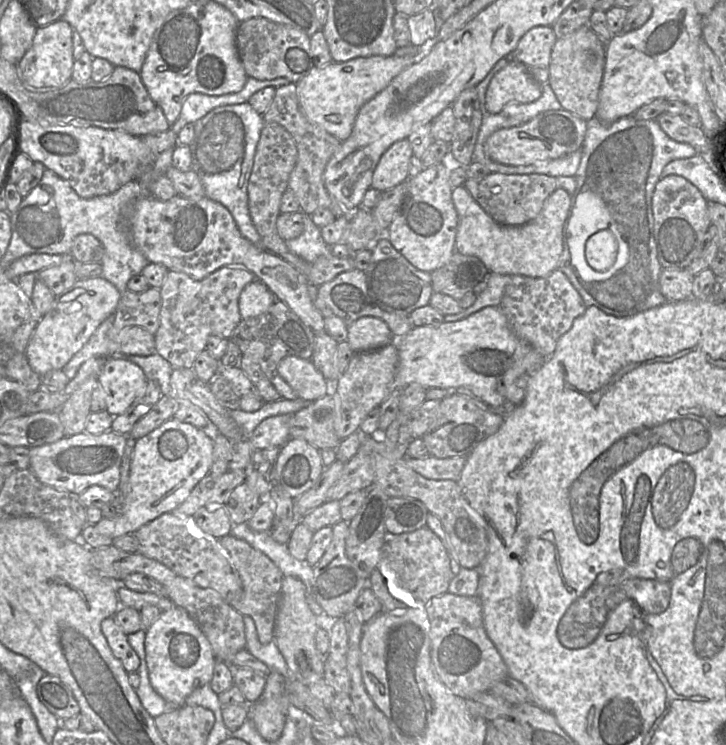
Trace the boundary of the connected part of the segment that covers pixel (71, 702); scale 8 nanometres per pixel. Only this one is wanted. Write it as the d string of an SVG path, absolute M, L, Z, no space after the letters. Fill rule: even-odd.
M45 674L36 684L39 701L59 720L81 713L71 689L57 676Z

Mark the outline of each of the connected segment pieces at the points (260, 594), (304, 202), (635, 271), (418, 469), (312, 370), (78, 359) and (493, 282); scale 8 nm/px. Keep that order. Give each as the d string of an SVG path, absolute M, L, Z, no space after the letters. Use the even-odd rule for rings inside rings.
M227 535L220 538L223 547L228 551L230 563L237 571L241 582L241 592L234 593L229 604L242 615L249 616L255 625L258 641L266 644L274 639L274 629L281 595L284 574L262 552L251 547L247 542L234 536Z
M296 85L276 87L275 96L267 111L262 115L265 123L283 126L293 137L297 147L296 164L290 174L287 189L294 195L300 205L300 212L312 214L318 208L326 208L337 217L348 217L353 210L342 209L329 195L324 184L324 171L331 157L342 142L317 125L310 123L299 106Z
M541 84L541 88L541 96L534 102L512 102L505 105L500 113L487 112L477 135L472 160L481 163L490 172L544 174L551 177L575 176L577 189L572 195L572 213L564 231L564 249L557 270L567 276L587 307L595 306L611 316L626 318L665 304L667 300L660 292L659 284L653 281L650 271L652 196L664 167L673 160L694 157L697 155L696 150L689 144L671 139L656 120L637 120L634 116L626 116L613 123L601 123L594 117L587 121L587 130L580 150L533 165L511 166L493 161L484 150L484 143L491 134L499 129L522 125L540 113L561 109L550 86Z
M467 457L405 459L405 465L426 479L457 482Z
M285 358L277 365L275 374L291 387L294 400L316 401L330 394L329 382L310 359Z
M112 314L105 321L103 321L85 345L62 368L62 371L66 374L69 380L74 377L85 361L94 357L105 357L104 338L114 320L115 317Z
M489 274L483 282L486 282L486 288L477 295L474 304L458 314L444 316L444 322L456 322L469 317L475 312L489 307L500 306L507 284L511 281L510 275Z

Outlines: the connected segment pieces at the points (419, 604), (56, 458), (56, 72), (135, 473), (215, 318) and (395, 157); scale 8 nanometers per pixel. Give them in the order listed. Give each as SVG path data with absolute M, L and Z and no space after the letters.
M428 527L399 535L386 534L377 566L390 594L411 608L424 608L434 597L447 593L454 573L450 554L442 540Z
M111 430L101 434L81 432L65 436L53 443L31 449L30 469L43 484L59 491L82 493L90 486L98 485L116 492L120 482L120 465L128 435Z
M64 19L37 28L31 46L16 63L20 78L27 88L37 88L37 91L44 91L60 88L72 80L74 32Z
M174 418L164 422L147 435L135 439L130 462L130 491L124 497L124 508L117 517L103 518L92 525L94 530L115 539L128 533L134 533L162 514L174 511L188 497L193 488L209 474L213 446L213 438L204 430Z
M243 265L222 267L203 279L194 279L185 273L168 271L162 286L160 326L154 335L155 353L167 360L173 369L192 368L198 355L206 349L209 337L228 339L242 317L239 311L239 297L246 285L255 281L255 276Z
M407 139L392 144L381 156L372 176L371 189L380 193L405 183L414 155Z

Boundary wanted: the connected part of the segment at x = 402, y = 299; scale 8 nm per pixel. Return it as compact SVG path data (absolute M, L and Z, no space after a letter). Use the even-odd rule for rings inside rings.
M386 233L372 244L371 260L363 271L372 301L382 310L409 316L415 309L429 305L434 293L431 274L415 268L403 255L394 249L386 239Z

